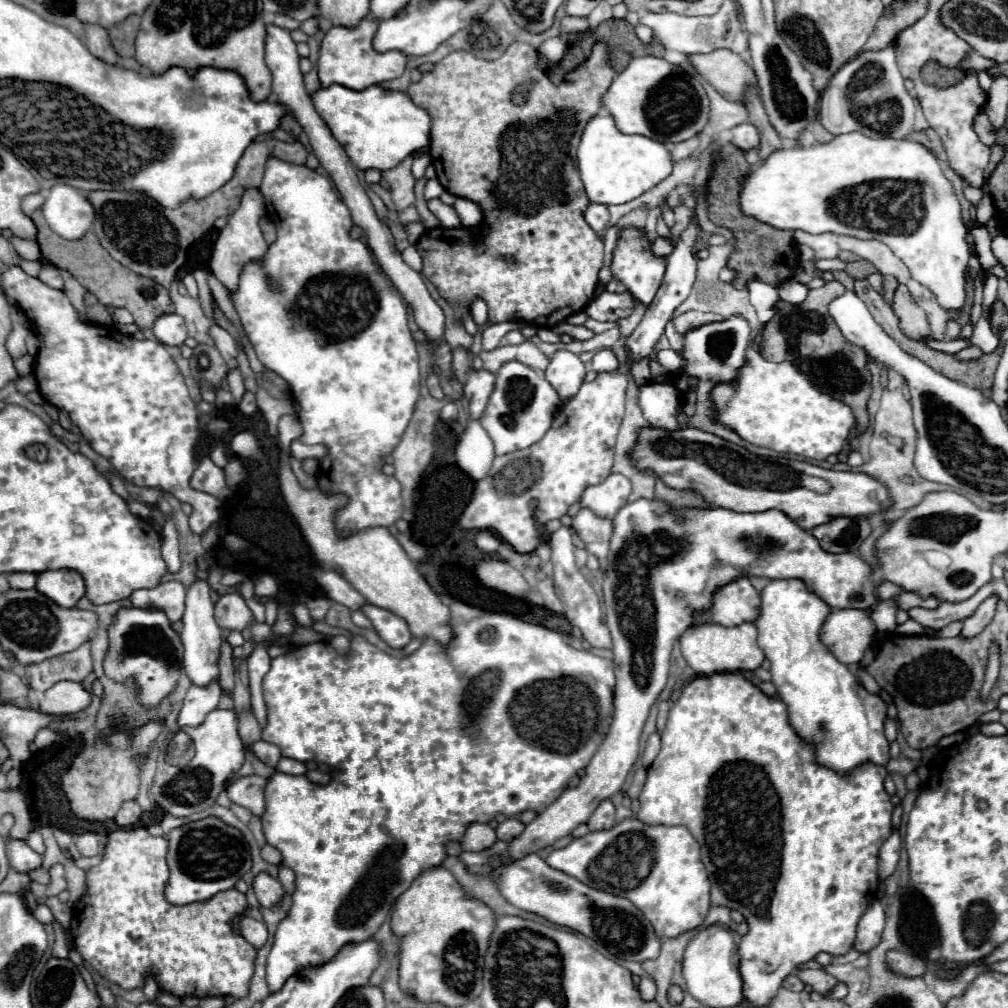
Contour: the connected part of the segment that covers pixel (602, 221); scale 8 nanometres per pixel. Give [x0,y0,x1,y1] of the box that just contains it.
[585,204,609,234]

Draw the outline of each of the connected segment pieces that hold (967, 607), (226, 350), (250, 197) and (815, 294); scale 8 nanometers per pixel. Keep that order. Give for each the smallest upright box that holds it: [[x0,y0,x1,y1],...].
[[909,586,991,630],[209,324,237,370],[209,188,267,292],[761,280,871,434]]

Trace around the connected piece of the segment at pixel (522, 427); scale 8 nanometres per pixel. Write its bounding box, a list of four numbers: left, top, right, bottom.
[479,362,561,456]

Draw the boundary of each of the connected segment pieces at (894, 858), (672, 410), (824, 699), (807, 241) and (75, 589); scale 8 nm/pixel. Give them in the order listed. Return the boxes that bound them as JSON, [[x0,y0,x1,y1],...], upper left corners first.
[[879,828,899,880],[639,378,681,430],[753,578,889,774],[795,230,839,260],[35,570,85,608]]

